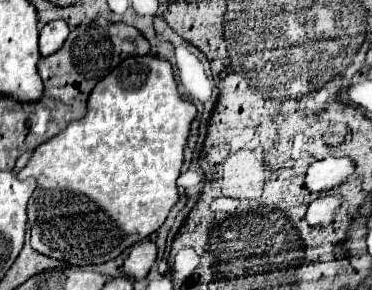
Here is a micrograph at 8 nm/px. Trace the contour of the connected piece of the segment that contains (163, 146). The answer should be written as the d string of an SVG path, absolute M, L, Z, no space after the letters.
M152 54L122 60L90 92L86 116L70 122L58 136L40 144L28 166L16 174L18 178L32 176L38 182L28 202L32 248L74 266L104 264L156 232L180 200L176 180L184 164L184 146L196 114L196 106L180 98L168 60Z

